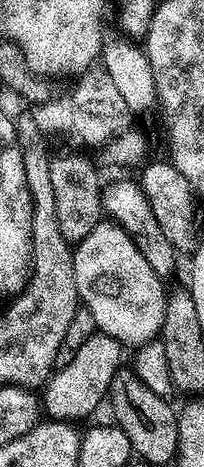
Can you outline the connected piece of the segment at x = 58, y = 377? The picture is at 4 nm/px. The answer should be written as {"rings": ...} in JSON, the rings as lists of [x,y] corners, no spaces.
{"rings":[[[99,332],[90,336],[85,344],[75,352],[70,363],[53,371],[41,393],[40,404],[44,413],[53,421],[78,422],[78,419],[92,413],[107,397],[108,388],[116,371],[121,367],[120,358],[124,352],[122,344],[110,336]]]}

